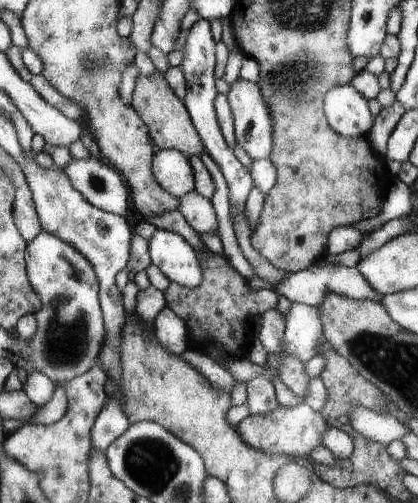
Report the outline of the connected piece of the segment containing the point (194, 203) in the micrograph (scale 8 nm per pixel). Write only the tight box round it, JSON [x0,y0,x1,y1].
[179,189,220,237]

